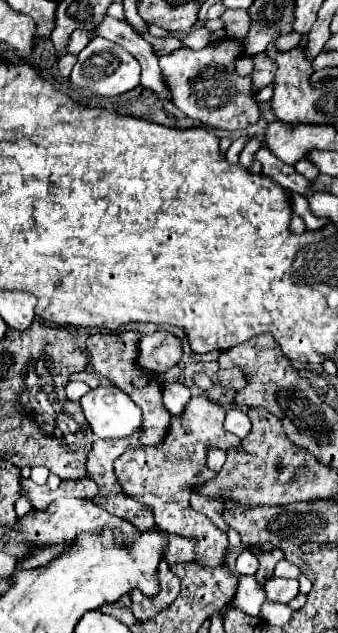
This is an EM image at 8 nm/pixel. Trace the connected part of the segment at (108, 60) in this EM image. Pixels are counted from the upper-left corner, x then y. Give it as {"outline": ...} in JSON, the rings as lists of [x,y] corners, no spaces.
{"outline":[[[94,37],[78,55],[78,63],[72,69],[70,81],[78,87],[88,87],[94,93],[102,95],[102,97],[114,97],[120,93],[126,93],[134,87],[140,85],[140,63],[120,45],[114,45],[112,41]]]}

